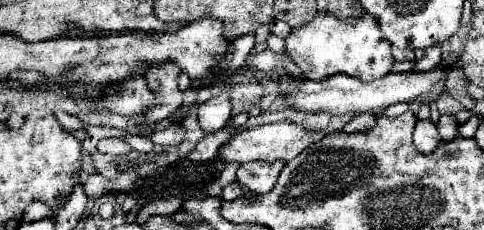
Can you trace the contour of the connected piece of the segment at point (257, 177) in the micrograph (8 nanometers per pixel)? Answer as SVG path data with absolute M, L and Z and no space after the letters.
M250 161L246 165L240 165L236 171L236 179L254 193L268 193L282 171L282 161L274 163L262 163L262 161Z

